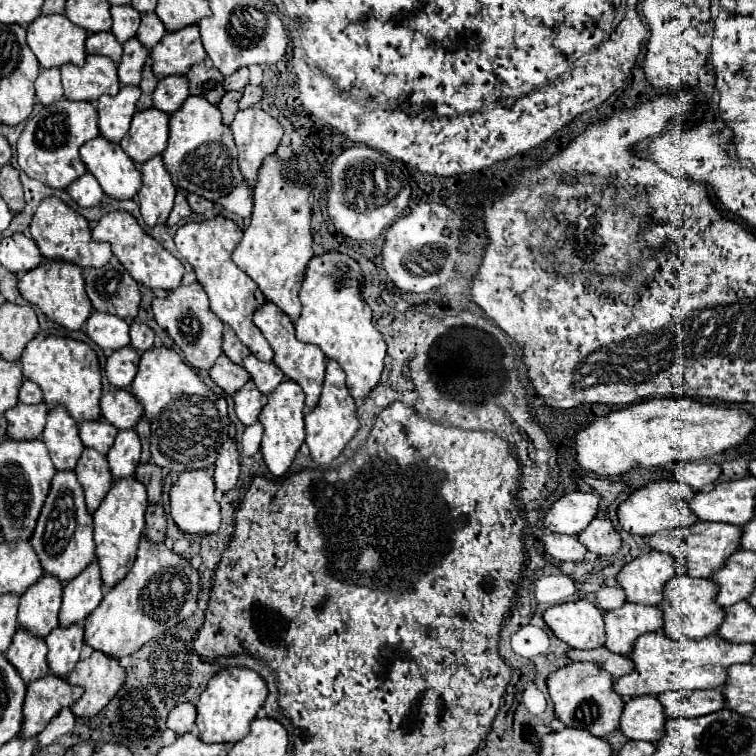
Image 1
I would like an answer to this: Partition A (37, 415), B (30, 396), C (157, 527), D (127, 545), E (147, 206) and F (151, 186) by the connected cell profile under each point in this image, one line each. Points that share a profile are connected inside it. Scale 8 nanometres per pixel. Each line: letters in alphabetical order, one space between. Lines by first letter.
A
B
C
D
E F

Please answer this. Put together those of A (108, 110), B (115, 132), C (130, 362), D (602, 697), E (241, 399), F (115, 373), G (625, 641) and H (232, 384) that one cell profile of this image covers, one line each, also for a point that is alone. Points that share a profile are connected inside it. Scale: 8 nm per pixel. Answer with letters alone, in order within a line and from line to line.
A B
C F
D
E
G
H

